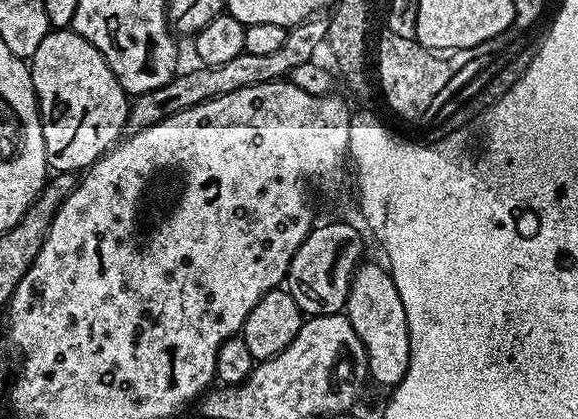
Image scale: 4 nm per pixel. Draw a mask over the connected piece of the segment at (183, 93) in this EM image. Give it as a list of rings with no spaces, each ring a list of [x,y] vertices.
[[[312,16],[306,22],[298,22],[288,29],[285,44],[281,44],[277,52],[269,52],[266,56],[241,53],[234,56],[233,60],[229,60],[229,64],[199,68],[199,71],[191,70],[188,74],[176,73],[175,77],[169,80],[169,84],[153,92],[138,95],[130,103],[127,111],[127,126],[131,128],[152,126],[160,122],[162,118],[168,118],[177,112],[193,108],[205,100],[225,96],[225,92],[233,92],[237,88],[249,88],[262,82],[278,82],[290,75],[293,68],[312,61],[318,55],[315,53],[318,52],[319,46],[321,50],[326,40],[327,18]]]

